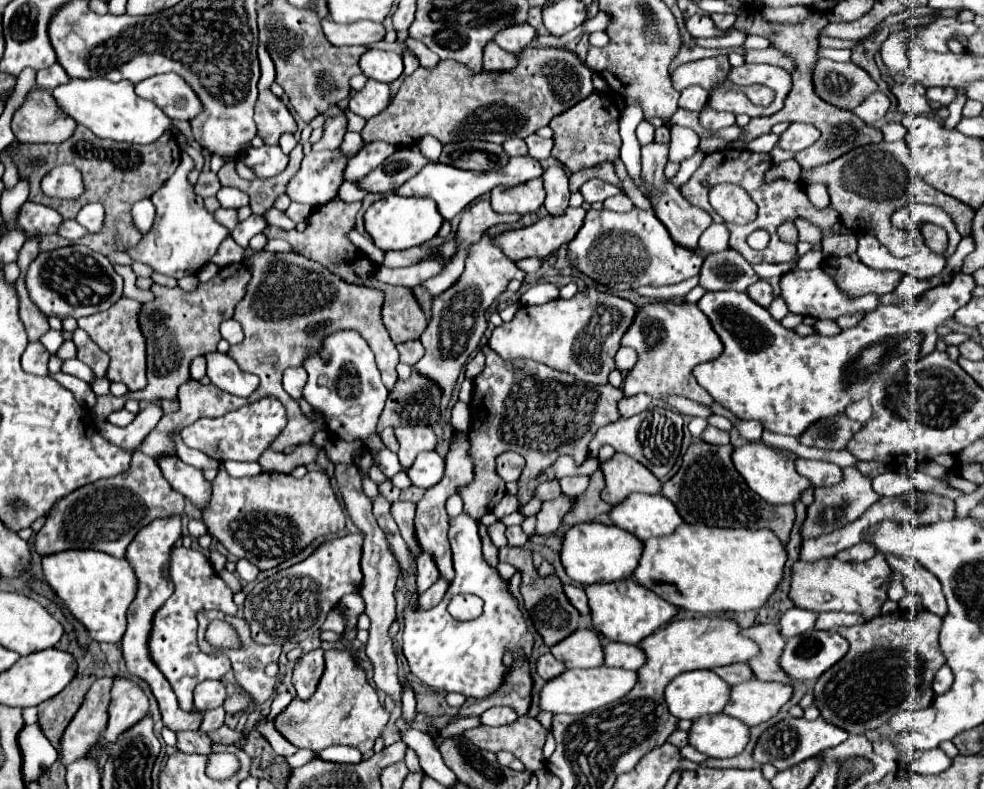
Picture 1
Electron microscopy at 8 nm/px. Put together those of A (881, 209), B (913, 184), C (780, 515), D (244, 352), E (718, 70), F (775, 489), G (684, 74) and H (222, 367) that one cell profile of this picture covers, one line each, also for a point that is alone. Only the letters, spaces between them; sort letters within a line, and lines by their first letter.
A B
C
D
E G
F
H

